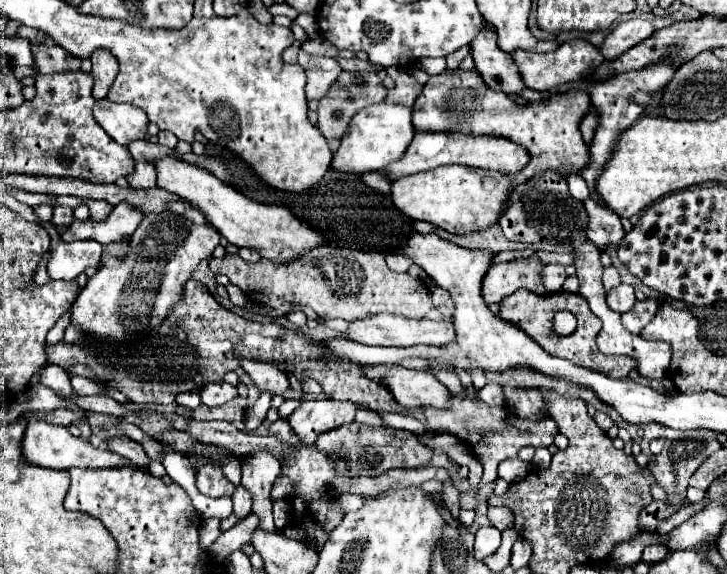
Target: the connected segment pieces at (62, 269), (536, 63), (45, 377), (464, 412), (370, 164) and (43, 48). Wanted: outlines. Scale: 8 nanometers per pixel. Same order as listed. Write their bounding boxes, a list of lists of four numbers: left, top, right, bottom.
[[40,222,101,281],[511,39,605,91],[41,365,77,397],[423,389,559,490],[331,103,415,173],[31,43,81,73]]

